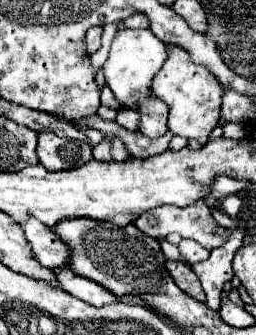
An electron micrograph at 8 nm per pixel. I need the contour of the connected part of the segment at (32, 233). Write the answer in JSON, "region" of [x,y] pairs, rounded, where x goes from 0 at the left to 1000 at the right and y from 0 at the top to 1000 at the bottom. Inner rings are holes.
{"region":[[[102,651],[94,663],[78,663],[78,681],[94,687],[133,770],[164,794],[203,806],[258,794],[266,746],[250,746],[250,728],[188,687],[188,675],[156,669],[141,651]]]}

